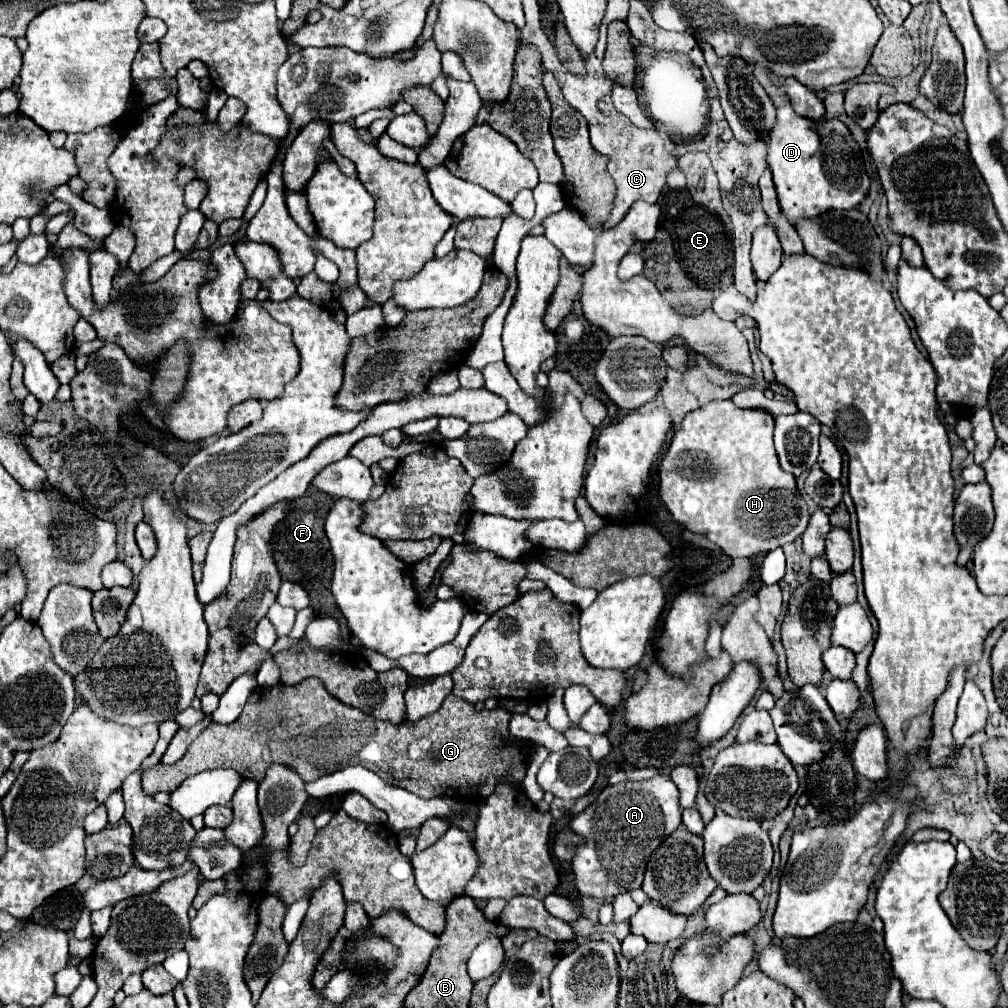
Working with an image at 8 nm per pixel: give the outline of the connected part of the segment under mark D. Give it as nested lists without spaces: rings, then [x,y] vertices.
[[[786,102],[778,108],[776,126],[768,140],[768,166],[774,174],[778,204],[790,226],[828,210],[854,210],[870,190],[862,152],[840,120],[806,120]]]

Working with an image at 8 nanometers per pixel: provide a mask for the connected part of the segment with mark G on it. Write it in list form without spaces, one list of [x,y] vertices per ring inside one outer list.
[[[306,678],[296,686],[278,684],[278,688],[254,690],[236,722],[232,724],[210,722],[198,734],[198,738],[188,746],[186,754],[176,764],[168,766],[160,762],[144,770],[142,788],[150,796],[160,790],[174,792],[188,776],[214,768],[232,768],[242,778],[252,778],[256,782],[262,782],[266,770],[272,764],[284,764],[292,768],[304,782],[312,782],[324,774],[342,770],[350,764],[362,764],[364,768],[376,772],[388,784],[400,786],[420,798],[448,796],[456,802],[468,802],[480,806],[494,792],[502,776],[520,784],[526,774],[528,754],[532,744],[514,738],[508,730],[508,722],[510,722],[510,712],[504,708],[476,710],[474,704],[450,694],[438,712],[418,720],[414,726],[390,724],[384,720],[376,720],[374,716],[364,714],[358,708],[338,702],[332,694],[326,692],[324,684],[318,678]]]

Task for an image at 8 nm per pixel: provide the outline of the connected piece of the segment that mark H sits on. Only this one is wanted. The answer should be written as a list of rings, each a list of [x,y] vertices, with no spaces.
[[[712,400],[686,414],[658,464],[658,496],[674,520],[706,536],[728,556],[754,556],[794,542],[806,532],[810,512],[796,488],[796,478],[780,468],[774,442],[774,418],[766,410],[738,408],[732,400]]]

